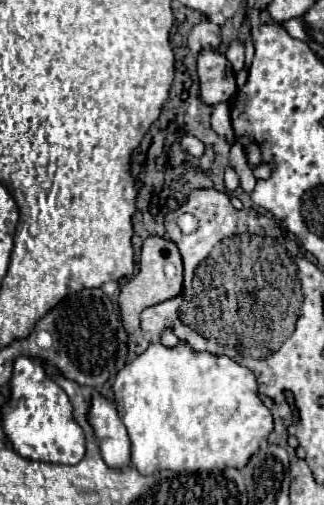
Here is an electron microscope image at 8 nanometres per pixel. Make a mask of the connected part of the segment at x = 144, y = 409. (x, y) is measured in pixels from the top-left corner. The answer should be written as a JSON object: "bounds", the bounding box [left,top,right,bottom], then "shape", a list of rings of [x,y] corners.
{"bounds":[112,344,272,476],"shape":[[[150,344],[144,354],[118,372],[112,390],[132,444],[130,464],[144,476],[158,470],[222,472],[224,468],[242,468],[258,450],[258,442],[272,430],[272,414],[258,396],[254,374],[228,356],[194,352],[186,344],[176,348]]]}

